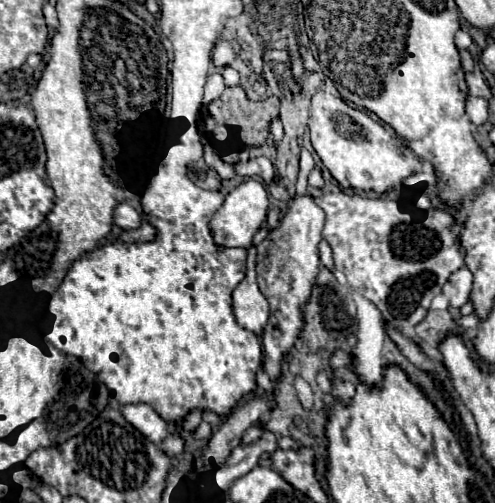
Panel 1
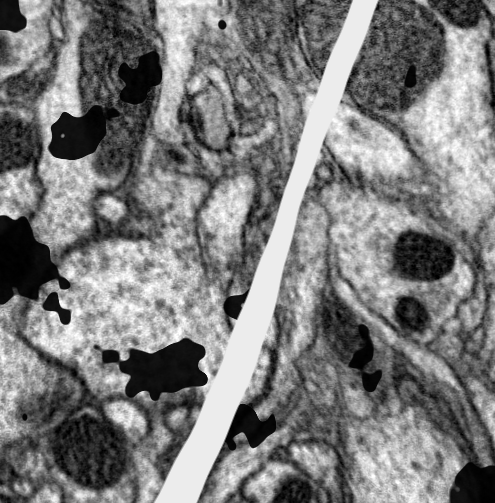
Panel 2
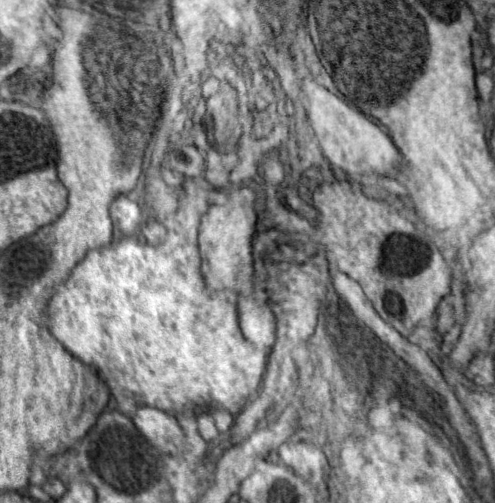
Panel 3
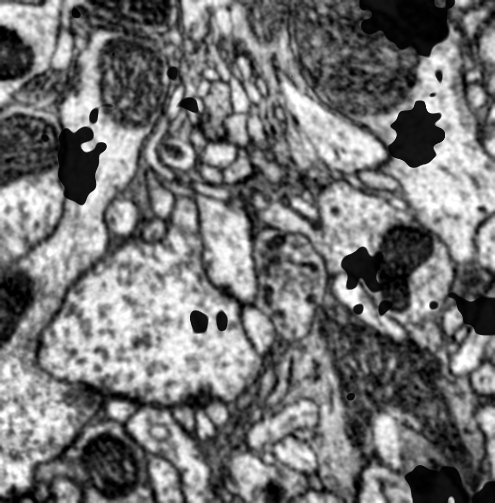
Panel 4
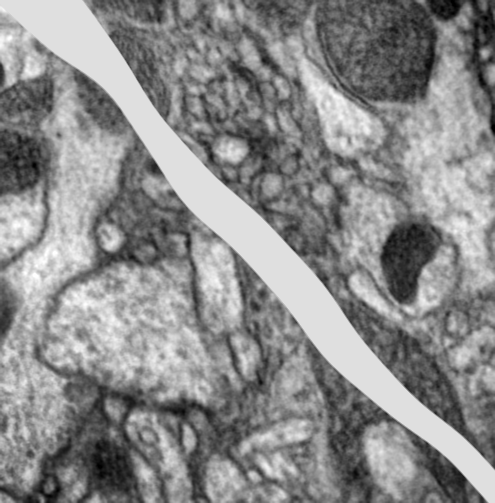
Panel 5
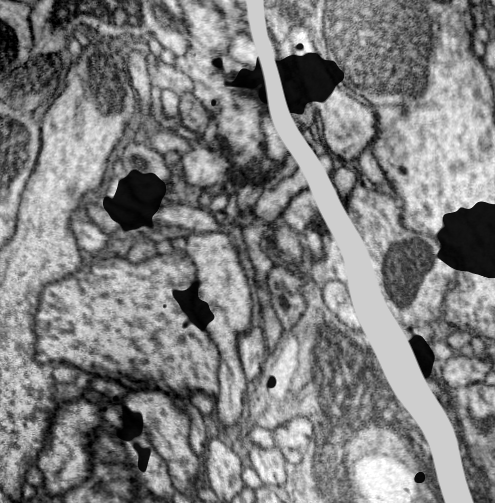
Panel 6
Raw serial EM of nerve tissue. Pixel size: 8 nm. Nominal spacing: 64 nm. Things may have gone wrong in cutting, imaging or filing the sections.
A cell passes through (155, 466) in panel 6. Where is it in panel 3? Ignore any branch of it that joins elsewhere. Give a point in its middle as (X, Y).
(180, 477)

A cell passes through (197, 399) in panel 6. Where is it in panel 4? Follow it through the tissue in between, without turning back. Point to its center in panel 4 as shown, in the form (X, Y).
(215, 409)

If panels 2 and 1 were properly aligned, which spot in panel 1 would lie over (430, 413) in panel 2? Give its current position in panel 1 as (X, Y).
(416, 404)

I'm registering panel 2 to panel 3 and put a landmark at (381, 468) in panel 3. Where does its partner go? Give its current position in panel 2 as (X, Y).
(395, 476)

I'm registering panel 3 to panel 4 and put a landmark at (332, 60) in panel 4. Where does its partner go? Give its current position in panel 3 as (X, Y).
(355, 48)

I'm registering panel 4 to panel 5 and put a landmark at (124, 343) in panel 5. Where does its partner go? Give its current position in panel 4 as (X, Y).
(136, 340)

